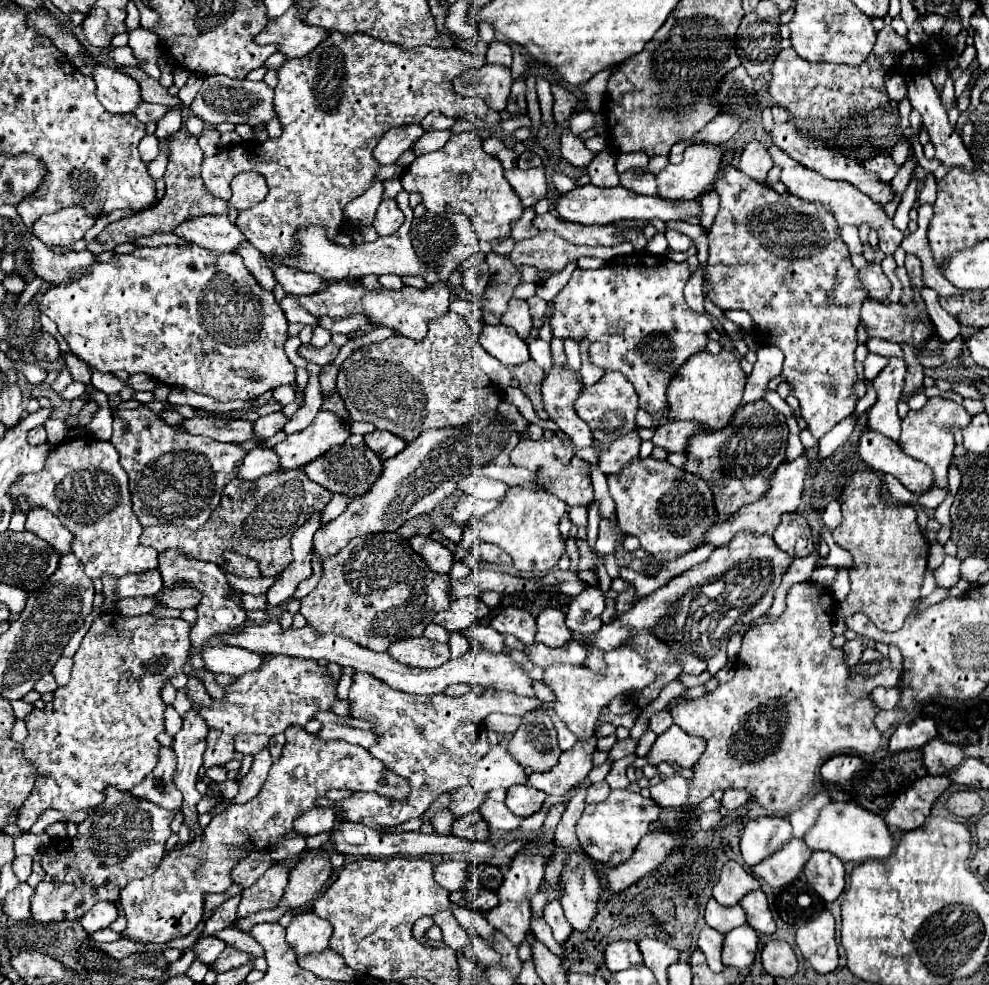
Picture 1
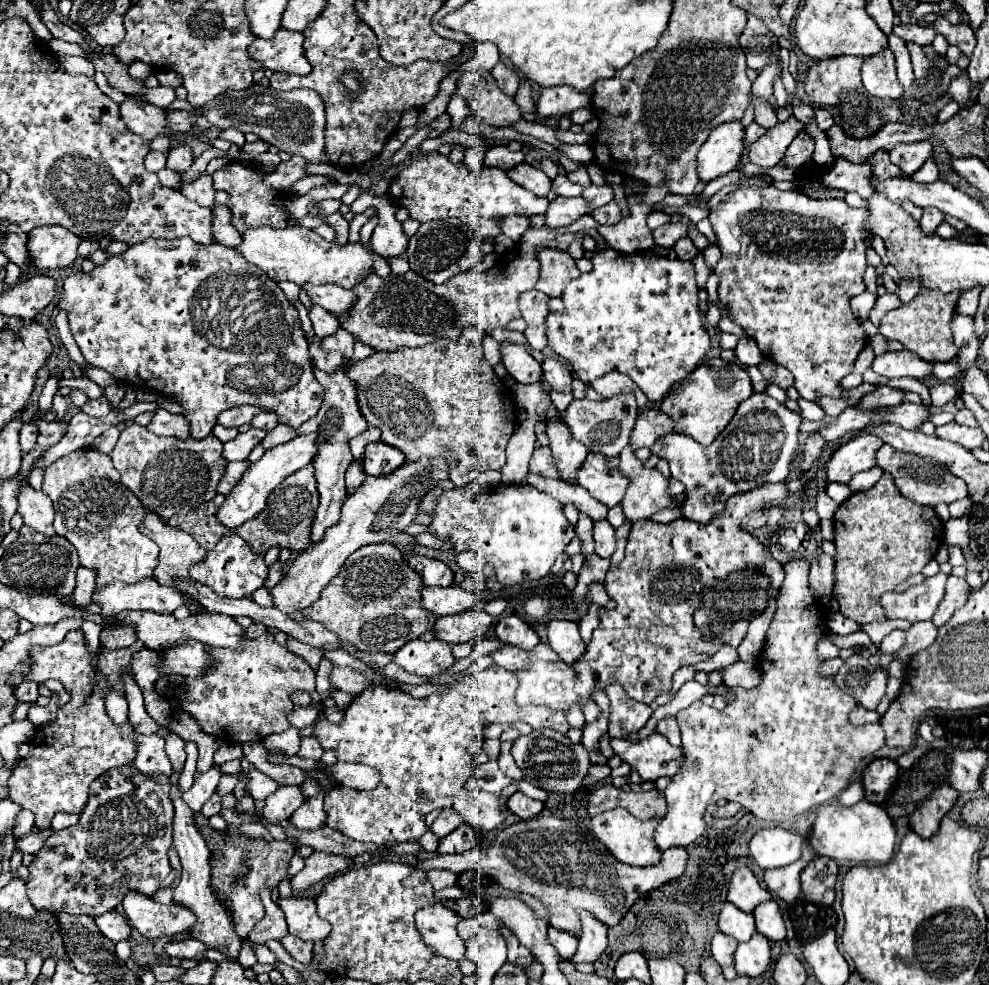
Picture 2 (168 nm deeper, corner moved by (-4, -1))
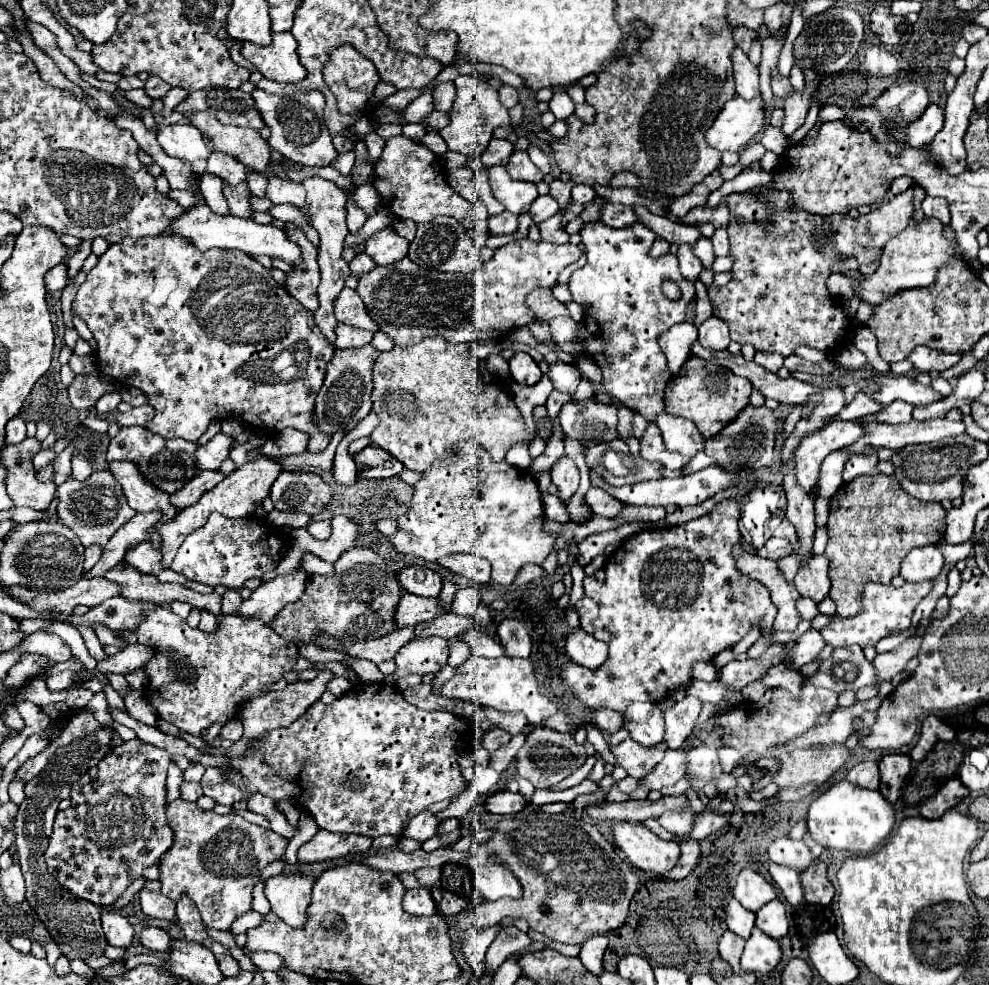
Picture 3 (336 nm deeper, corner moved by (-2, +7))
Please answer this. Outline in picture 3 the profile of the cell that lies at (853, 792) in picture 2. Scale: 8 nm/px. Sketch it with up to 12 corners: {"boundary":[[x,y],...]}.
{"boundary":[[858,763],[848,781],[864,787],[880,787],[878,763]]}

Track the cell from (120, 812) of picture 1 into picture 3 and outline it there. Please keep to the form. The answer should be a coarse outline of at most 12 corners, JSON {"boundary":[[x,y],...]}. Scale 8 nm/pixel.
{"boundary":[[114,747],[70,789],[46,849],[112,905],[172,845],[170,753]]}

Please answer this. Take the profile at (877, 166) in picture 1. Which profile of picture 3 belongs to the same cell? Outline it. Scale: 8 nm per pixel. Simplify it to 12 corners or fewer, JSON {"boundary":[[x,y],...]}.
{"boundary":[[928,105],[908,125],[908,145],[924,147],[944,125],[944,109]]}

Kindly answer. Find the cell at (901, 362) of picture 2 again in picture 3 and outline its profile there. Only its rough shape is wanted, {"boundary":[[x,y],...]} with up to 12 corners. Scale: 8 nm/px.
{"boundary":[[916,347],[908,359],[920,373],[946,371],[960,353],[940,353]]}

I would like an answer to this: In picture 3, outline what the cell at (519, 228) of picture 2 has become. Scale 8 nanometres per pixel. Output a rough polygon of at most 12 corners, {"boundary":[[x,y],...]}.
{"boundary":[[510,211],[488,217],[490,235],[512,235],[518,215]]}

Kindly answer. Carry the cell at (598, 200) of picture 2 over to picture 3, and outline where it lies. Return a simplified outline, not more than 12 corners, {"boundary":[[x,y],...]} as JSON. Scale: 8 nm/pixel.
{"boundary":[[566,209],[538,225],[544,241],[568,243],[570,235],[560,229]]}

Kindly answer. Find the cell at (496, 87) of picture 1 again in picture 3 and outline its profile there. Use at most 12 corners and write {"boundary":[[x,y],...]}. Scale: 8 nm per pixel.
{"boundary":[[476,75],[454,81],[448,151],[482,155],[510,127],[498,91]]}

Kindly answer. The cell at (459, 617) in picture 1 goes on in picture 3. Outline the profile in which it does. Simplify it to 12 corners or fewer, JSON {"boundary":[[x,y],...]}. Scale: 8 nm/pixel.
{"boundary":[[454,613],[416,625],[414,637],[454,639],[474,619]]}

